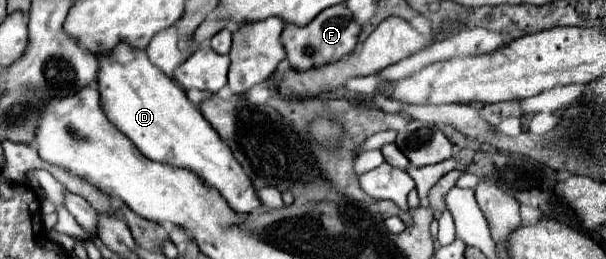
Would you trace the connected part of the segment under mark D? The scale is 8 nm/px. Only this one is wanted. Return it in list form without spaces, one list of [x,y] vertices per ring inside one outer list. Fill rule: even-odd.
[[[119,44],[111,54],[101,56],[97,84],[107,118],[141,150],[143,156],[171,166],[197,170],[207,184],[219,190],[237,214],[249,214],[261,206],[251,180],[233,158],[229,146],[215,130],[211,130],[211,126],[207,126],[207,120],[187,100],[185,90],[149,62],[145,50]]]

